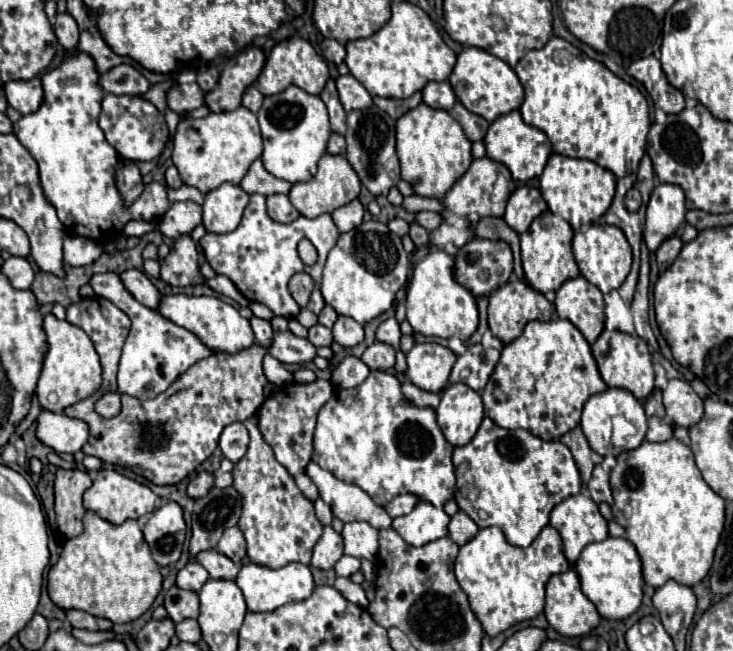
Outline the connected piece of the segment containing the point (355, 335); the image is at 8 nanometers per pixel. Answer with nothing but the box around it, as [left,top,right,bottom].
[332,315,364,347]

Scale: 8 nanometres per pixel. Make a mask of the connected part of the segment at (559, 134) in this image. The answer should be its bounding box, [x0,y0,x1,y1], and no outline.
[514,37,650,177]

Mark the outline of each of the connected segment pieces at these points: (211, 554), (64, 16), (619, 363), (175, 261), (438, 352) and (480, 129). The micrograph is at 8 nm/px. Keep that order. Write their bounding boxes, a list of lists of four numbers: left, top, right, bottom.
[[196,549,238,579],[54,13,78,51],[592,331,654,401],[160,235,204,287],[408,343,456,391],[450,101,488,141]]

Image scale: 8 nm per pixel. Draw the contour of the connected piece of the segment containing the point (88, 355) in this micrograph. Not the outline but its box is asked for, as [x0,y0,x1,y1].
[36,315,100,413]

